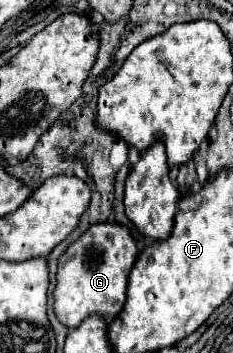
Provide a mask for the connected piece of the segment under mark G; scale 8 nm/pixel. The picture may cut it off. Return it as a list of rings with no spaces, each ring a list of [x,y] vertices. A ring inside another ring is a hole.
[[[106,221],[86,229],[74,243],[68,245],[68,249],[62,253],[58,261],[54,287],[56,319],[68,329],[74,329],[88,315],[100,315],[106,321],[118,317],[126,301],[128,273],[134,267],[136,257],[138,247],[128,227]]]

